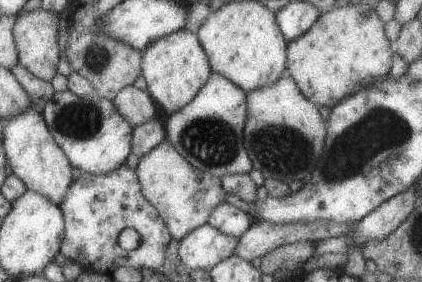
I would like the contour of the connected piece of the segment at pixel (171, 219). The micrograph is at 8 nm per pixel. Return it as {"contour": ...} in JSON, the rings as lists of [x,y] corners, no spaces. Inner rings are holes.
{"contour":[[[211,71],[196,96],[179,111],[169,114],[164,122],[166,140],[140,157],[135,170],[140,191],[164,221],[171,238],[180,240],[192,229],[206,223],[210,211],[224,201],[221,176],[241,175],[252,168],[242,138],[246,111],[245,92],[221,74]]]}

